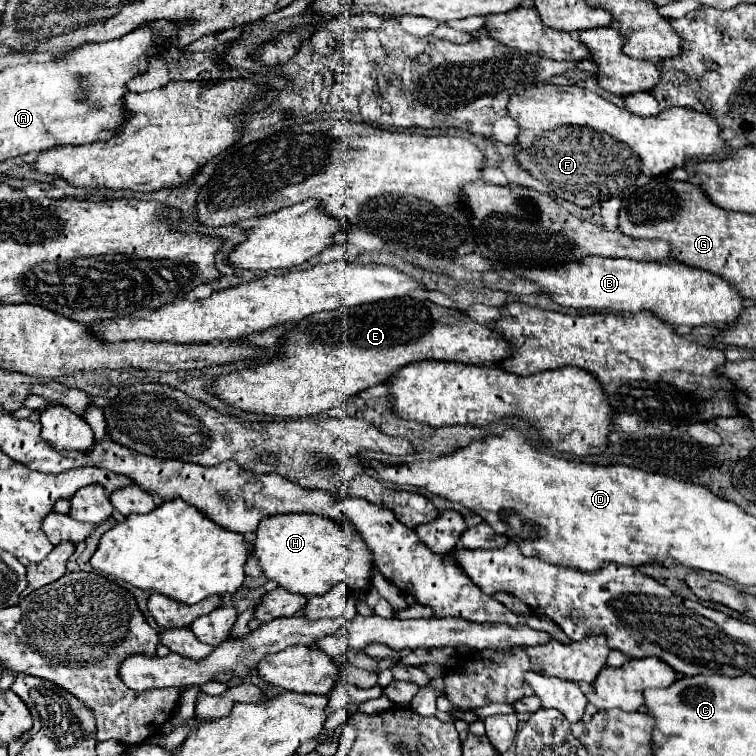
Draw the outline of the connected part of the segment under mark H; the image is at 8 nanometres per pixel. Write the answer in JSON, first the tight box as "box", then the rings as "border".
{"box":[253,516,373,596],"border":[[[273,516],[259,524],[253,554],[265,576],[293,594],[321,596],[335,584],[345,584],[353,594],[371,590],[373,556],[351,524],[339,524],[323,516]]]}

